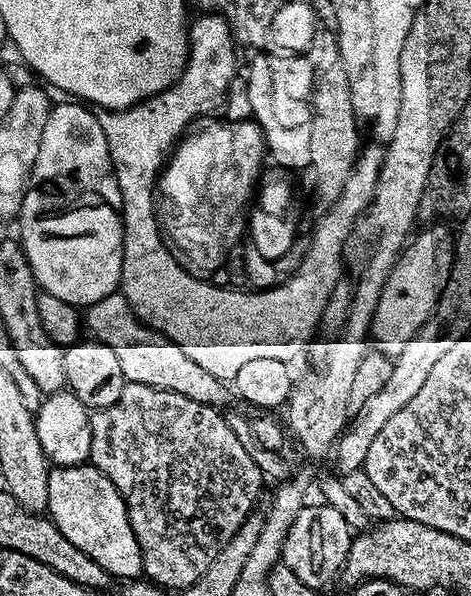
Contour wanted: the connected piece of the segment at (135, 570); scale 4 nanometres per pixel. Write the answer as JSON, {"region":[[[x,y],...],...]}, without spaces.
{"region":[[[83,464],[81,466],[54,466],[53,469],[50,470],[50,475],[48,476],[48,502],[46,510],[48,511],[50,521],[56,524],[58,531],[60,531],[64,536],[68,536],[68,544],[72,544],[76,548],[80,548],[80,552],[82,554],[92,556],[92,560],[96,560],[96,564],[100,564],[100,568],[102,570],[107,570],[108,573],[110,573],[111,579],[134,580],[142,574],[142,553],[136,544],[136,536],[132,532],[132,524],[128,524],[128,512],[126,511],[124,500],[120,496],[120,492],[116,492],[116,488],[112,484],[112,480],[108,480],[108,476],[101,474],[101,472],[94,466],[89,464]]]}

